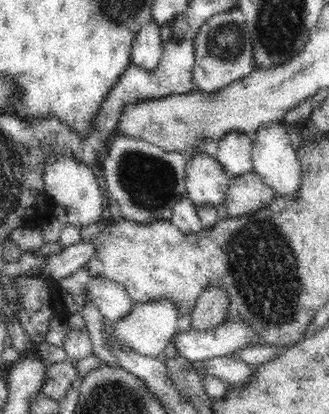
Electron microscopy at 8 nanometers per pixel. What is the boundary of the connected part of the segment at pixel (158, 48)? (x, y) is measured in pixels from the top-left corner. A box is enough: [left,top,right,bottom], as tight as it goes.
[131,21,163,71]

